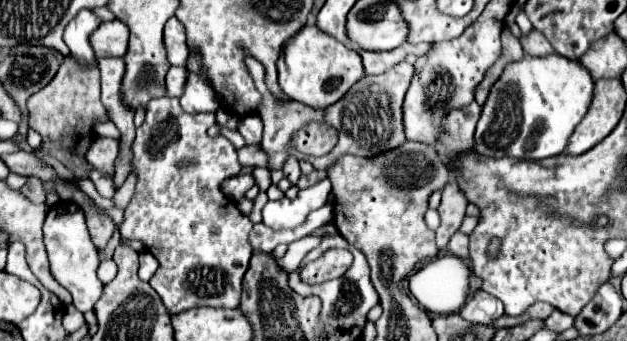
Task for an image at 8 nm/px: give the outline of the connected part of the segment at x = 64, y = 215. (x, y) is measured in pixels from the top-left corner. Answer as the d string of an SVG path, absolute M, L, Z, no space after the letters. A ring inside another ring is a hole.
M71 202L51 206L49 212L47 212L43 234L45 234L45 248L47 248L47 254L49 254L53 278L63 288L67 288L71 292L73 304L75 304L77 310L81 310L81 312L93 310L95 302L99 300L99 296L103 292L103 284L97 278L99 254L97 254L95 244L89 238L83 210L77 204L71 204Z

